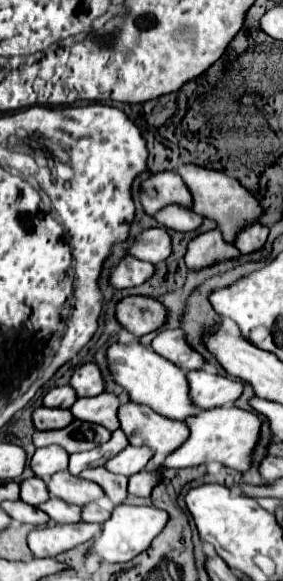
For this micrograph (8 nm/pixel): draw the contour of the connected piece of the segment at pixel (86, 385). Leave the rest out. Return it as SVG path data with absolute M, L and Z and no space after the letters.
M94 361L84 363L72 375L70 385L76 389L78 397L94 397L94 395L104 393L104 377L102 377L100 367Z

